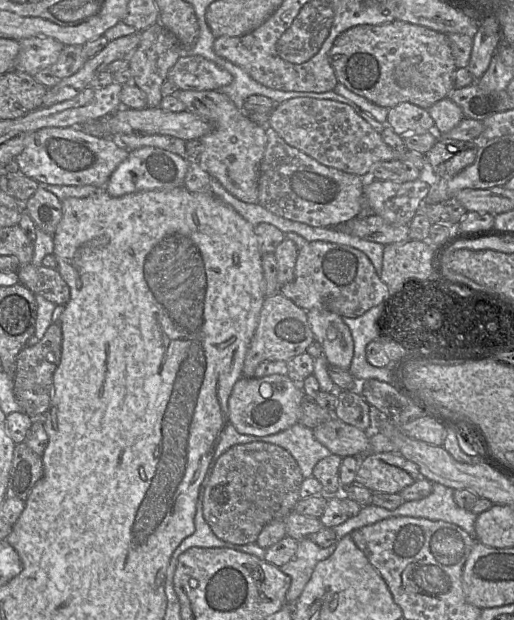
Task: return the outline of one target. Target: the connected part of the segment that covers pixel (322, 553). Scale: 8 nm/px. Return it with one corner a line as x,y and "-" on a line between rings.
310,534
298,541
298,549
294,557
279,567
291,579
290,587
286,593
286,603
293,604
301,595
304,587
310,580
316,564
327,559
336,549
336,543
321,548
312,541

